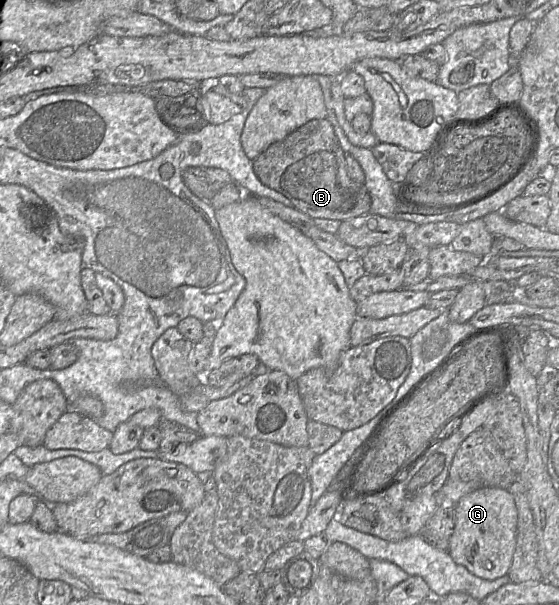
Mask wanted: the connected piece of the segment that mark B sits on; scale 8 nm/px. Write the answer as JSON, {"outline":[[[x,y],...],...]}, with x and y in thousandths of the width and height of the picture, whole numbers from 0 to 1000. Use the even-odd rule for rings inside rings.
{"outline":[[[585,195],[555,198],[506,231],[485,238],[453,264],[453,281],[472,306],[512,324],[524,344],[556,360],[615,365],[662,352],[662,321],[651,304],[637,302],[624,293],[617,253],[606,240],[596,207]]]}

